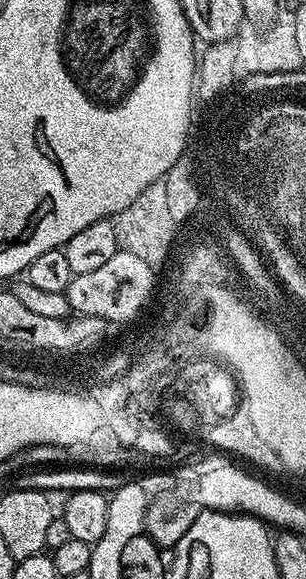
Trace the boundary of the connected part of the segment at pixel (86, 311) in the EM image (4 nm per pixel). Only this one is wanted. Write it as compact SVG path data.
M117 250L106 265L90 273L73 275L68 283L67 297L71 310L77 316L103 319L105 324L128 323L148 303L152 286L156 283L157 272L146 261L134 257L134 253Z

